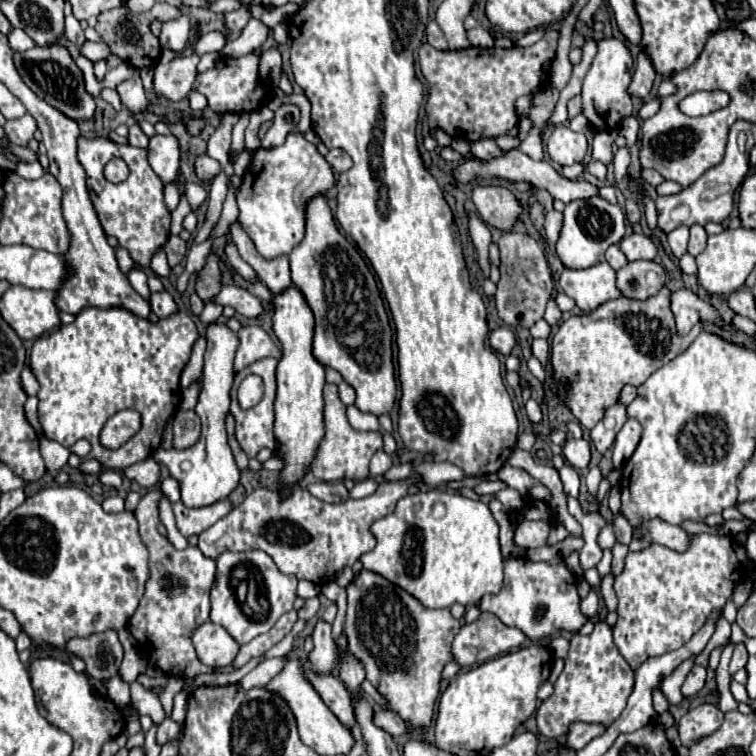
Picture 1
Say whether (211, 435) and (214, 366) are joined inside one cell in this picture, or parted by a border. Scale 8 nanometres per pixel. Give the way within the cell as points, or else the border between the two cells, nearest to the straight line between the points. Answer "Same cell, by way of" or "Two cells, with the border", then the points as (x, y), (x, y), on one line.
Same cell, by way of (214, 400)

